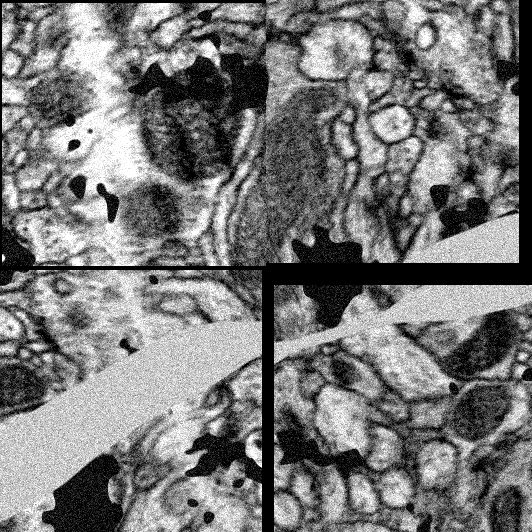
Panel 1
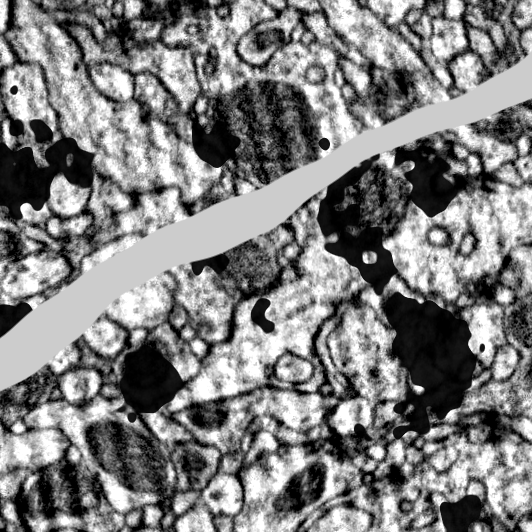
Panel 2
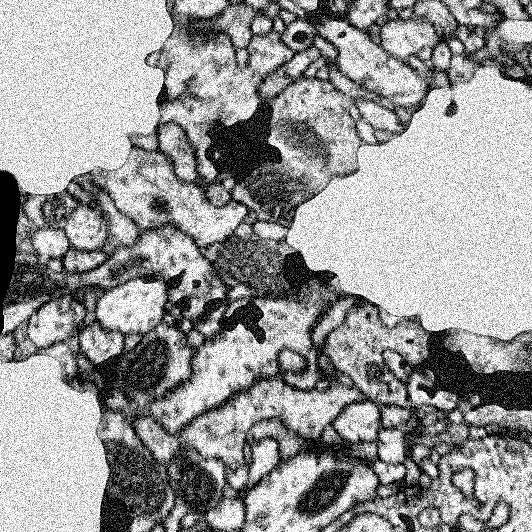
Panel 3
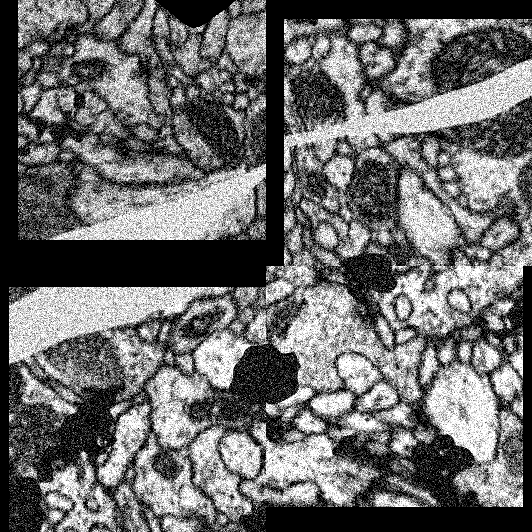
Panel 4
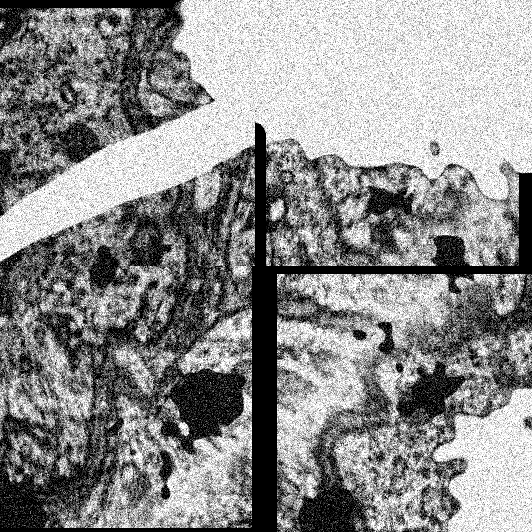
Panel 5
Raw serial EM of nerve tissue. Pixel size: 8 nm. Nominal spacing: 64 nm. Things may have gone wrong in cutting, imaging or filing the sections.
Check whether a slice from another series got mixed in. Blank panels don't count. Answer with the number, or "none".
5

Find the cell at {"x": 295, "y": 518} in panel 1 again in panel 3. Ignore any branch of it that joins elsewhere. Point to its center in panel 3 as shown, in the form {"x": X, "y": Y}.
{"x": 52, "y": 244}

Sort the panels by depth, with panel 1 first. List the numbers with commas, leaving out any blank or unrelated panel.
1, 4, 3, 2

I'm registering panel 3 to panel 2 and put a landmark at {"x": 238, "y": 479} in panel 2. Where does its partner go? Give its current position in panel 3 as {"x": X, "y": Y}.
{"x": 244, "y": 494}

